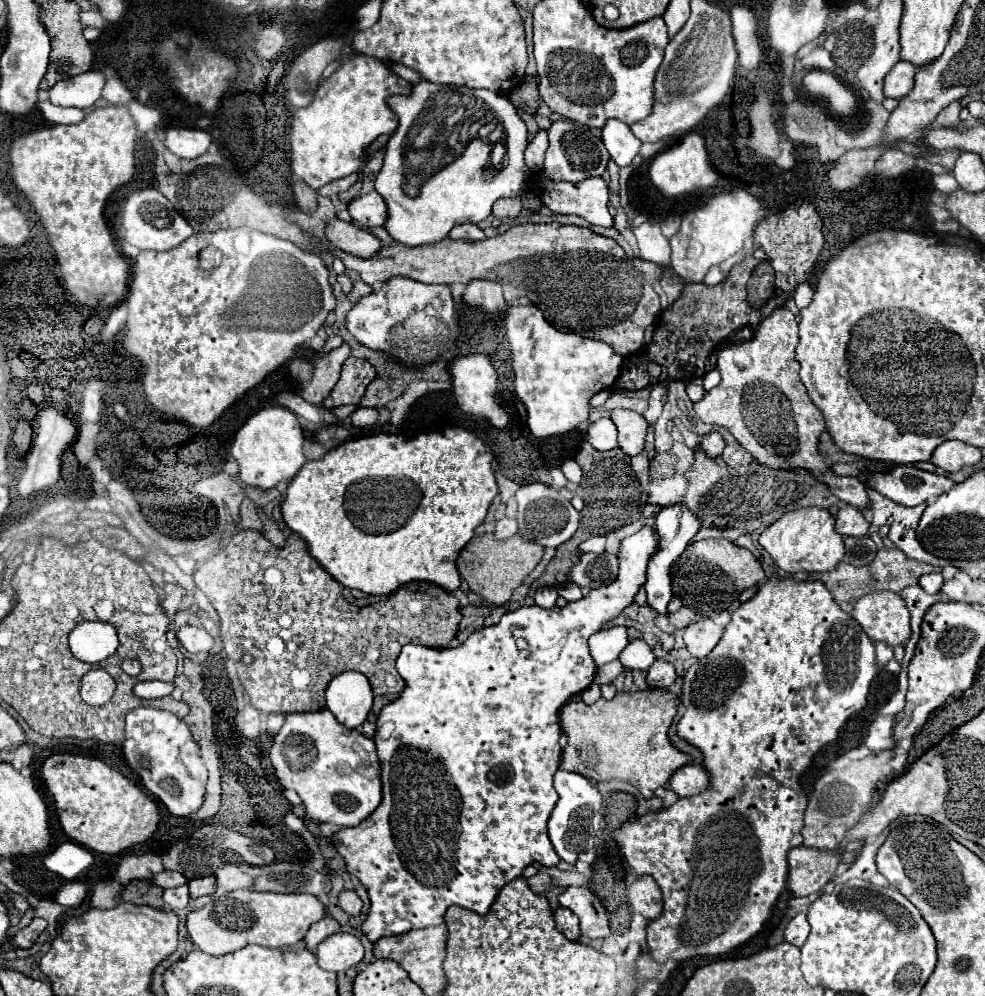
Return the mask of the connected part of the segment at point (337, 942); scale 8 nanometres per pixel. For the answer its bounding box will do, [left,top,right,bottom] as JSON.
[316,932,364,972]

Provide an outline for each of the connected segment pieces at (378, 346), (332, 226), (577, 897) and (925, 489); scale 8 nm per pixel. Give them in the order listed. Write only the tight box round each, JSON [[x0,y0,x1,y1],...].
[[346,278,456,352],[326,220,380,258],[560,886,610,938],[866,464,954,506]]

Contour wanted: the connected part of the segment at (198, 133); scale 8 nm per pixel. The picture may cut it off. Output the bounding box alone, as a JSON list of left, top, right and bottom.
[164,128,212,160]

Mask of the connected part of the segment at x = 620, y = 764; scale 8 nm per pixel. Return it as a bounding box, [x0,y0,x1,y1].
[560,688,692,798]

